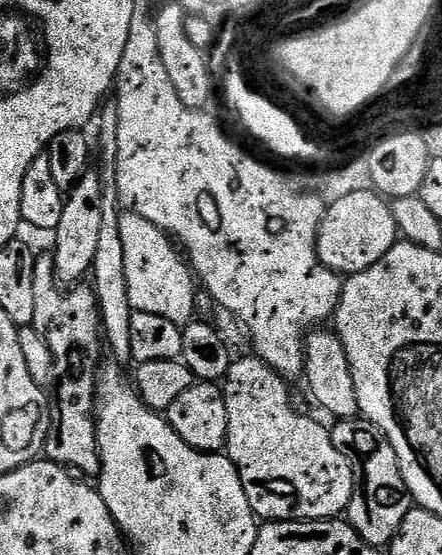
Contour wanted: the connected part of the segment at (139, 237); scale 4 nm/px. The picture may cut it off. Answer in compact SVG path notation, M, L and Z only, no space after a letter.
M132 209L119 215L119 230L123 239L123 253L126 255L127 293L132 310L155 313L155 317L167 317L167 321L182 325L194 322L195 275L174 240L160 227L147 221L147 217Z

